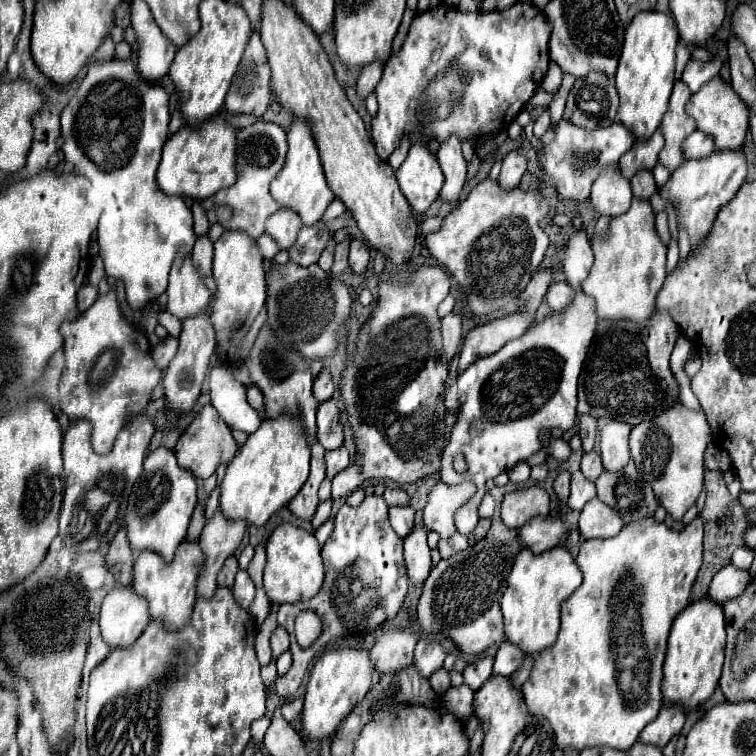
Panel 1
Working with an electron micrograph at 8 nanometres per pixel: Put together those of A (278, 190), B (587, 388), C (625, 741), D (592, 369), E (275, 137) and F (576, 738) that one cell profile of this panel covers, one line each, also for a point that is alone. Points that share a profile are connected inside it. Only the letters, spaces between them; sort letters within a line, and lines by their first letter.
A
B D
C F
E

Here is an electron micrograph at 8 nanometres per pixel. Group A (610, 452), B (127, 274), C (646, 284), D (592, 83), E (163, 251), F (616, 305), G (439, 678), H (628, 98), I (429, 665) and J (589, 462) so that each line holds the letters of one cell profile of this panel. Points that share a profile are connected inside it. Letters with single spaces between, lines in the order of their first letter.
A
B E
C F
D
G
H
I
J

